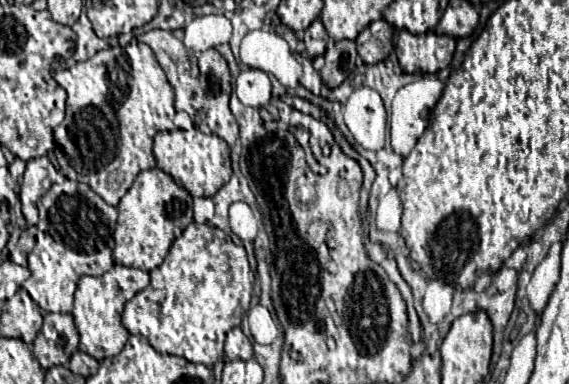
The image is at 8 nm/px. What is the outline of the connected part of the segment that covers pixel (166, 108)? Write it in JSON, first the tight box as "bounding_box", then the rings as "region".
{"bounding_box":[55,42,175,206],"region":[[[143,42],[129,44],[127,52],[119,52],[115,48],[101,50],[87,62],[77,62],[69,70],[57,70],[55,80],[67,92],[65,116],[73,116],[77,108],[101,108],[101,104],[109,104],[109,108],[113,108],[113,116],[117,116],[117,136],[105,136],[105,140],[113,140],[113,156],[109,156],[109,160],[83,160],[87,184],[107,204],[117,206],[137,174],[155,168],[153,136],[159,131],[175,128],[174,91],[171,84],[157,64],[153,50]]]}

